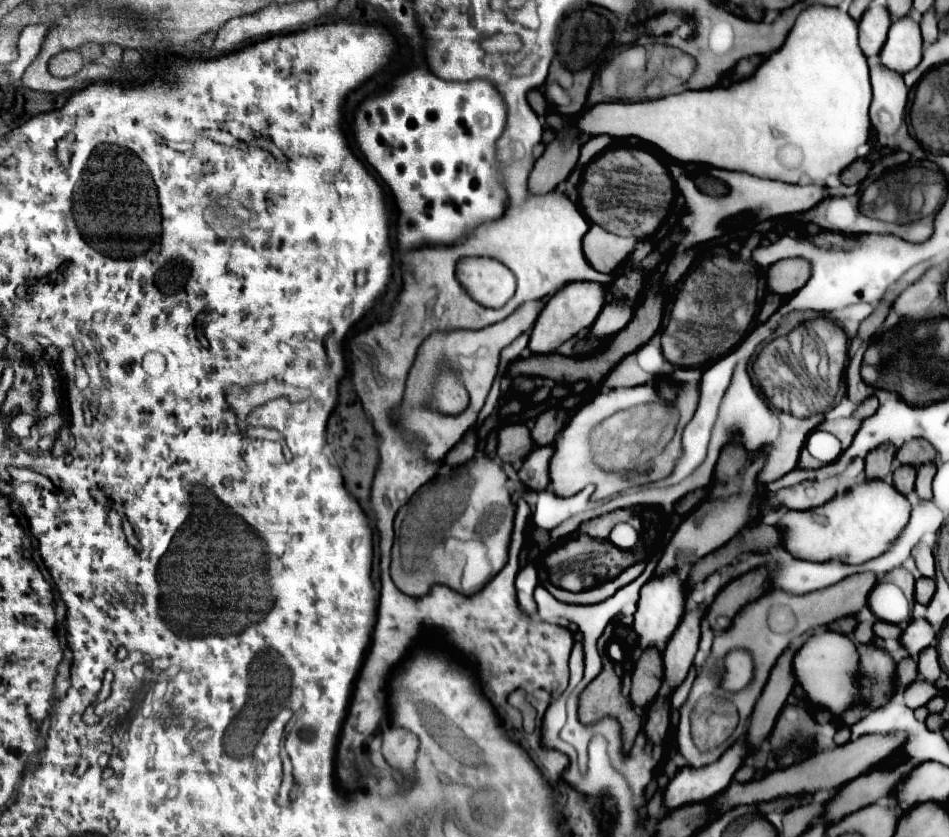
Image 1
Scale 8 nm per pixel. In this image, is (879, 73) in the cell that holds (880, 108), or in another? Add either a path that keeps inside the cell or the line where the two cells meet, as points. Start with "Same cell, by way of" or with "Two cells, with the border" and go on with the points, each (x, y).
Same cell, by way of (881, 91)

